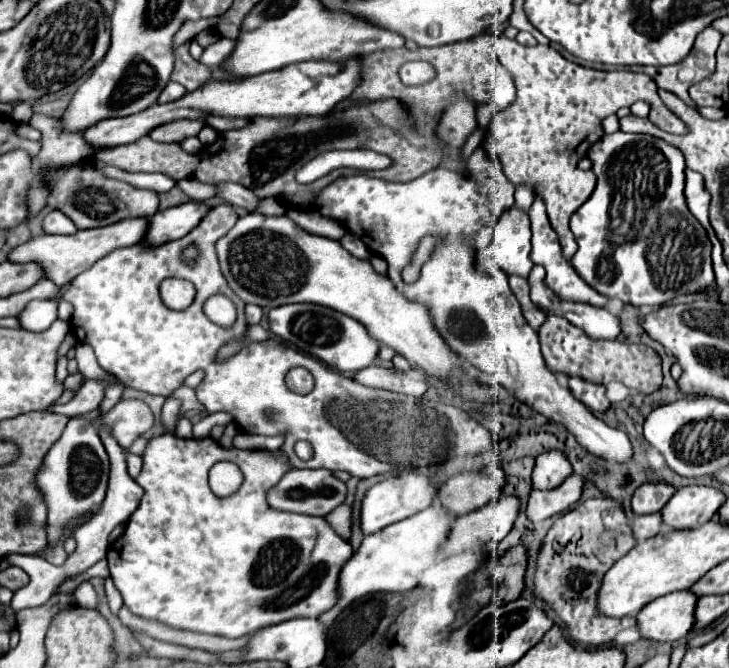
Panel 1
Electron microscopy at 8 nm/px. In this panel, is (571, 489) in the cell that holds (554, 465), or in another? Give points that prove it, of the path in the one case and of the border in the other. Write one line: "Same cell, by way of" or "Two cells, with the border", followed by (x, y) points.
Two cells, with the border (532, 490), (548, 491), (556, 489), (557, 487), (560, 487), (563, 484), (563, 481), (565, 481), (567, 477), (570, 477), (572, 474), (574, 474)

